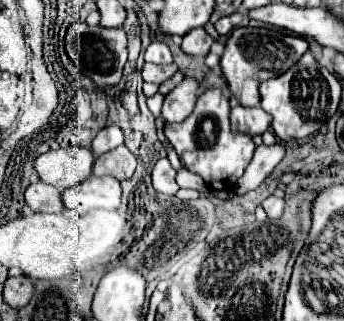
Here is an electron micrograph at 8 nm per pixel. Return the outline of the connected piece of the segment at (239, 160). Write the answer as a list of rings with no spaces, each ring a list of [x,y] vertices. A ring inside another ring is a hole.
[[[214,87],[206,89],[198,97],[196,109],[186,121],[178,125],[168,125],[164,129],[166,139],[174,145],[184,167],[200,175],[206,181],[206,185],[210,185],[210,189],[216,191],[230,191],[236,187],[236,181],[242,177],[256,149],[250,135],[242,135],[230,129],[228,117],[230,117],[230,97],[226,95],[224,89]]]

